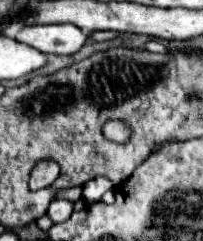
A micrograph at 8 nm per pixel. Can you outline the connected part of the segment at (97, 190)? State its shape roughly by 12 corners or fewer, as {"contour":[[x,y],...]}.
{"contour":[[96,177],[84,185],[82,197],[86,203],[100,201],[114,183]]}

